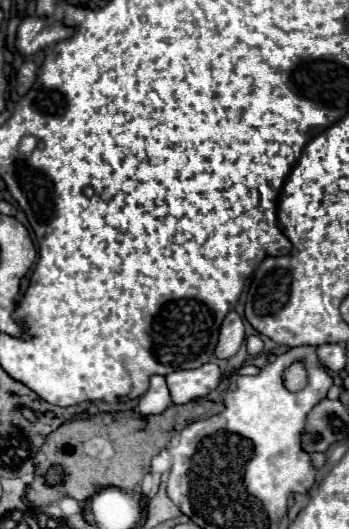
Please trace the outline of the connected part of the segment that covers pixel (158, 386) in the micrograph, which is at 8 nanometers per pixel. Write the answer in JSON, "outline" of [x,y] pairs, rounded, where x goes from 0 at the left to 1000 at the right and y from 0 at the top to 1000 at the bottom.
{"outline":[[[438,709],[421,743],[393,762],[393,777],[404,784],[444,784],[444,781],[467,781],[484,766],[490,766],[490,750],[479,739],[473,713]]]}

